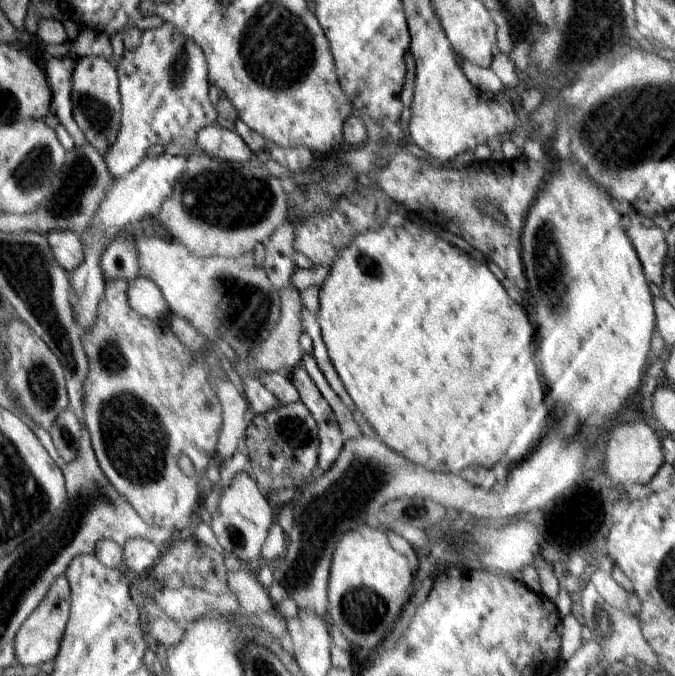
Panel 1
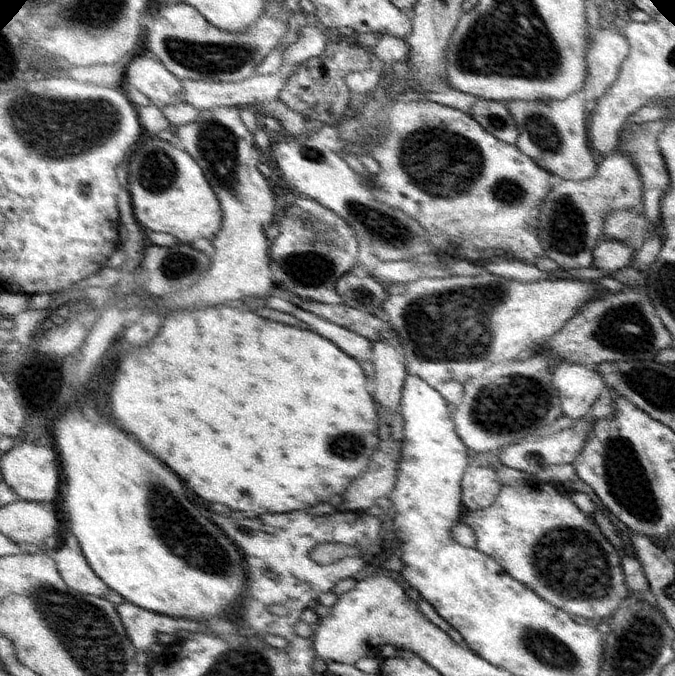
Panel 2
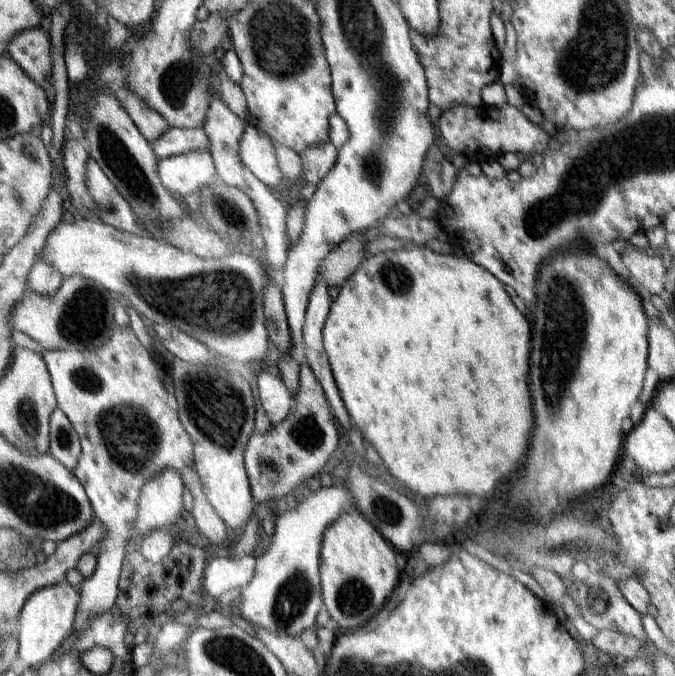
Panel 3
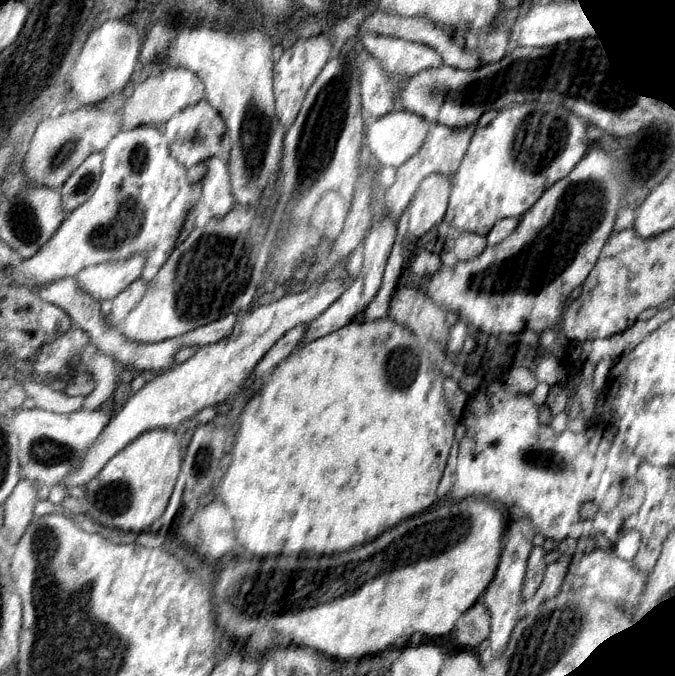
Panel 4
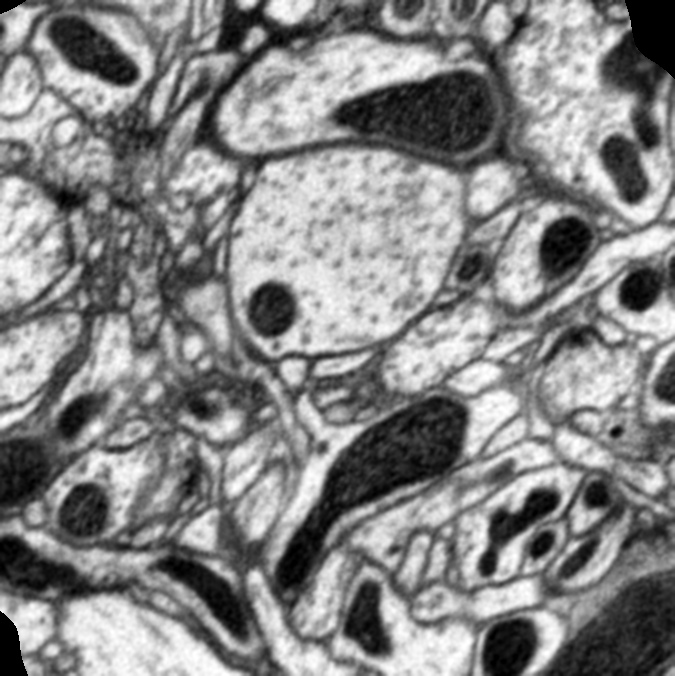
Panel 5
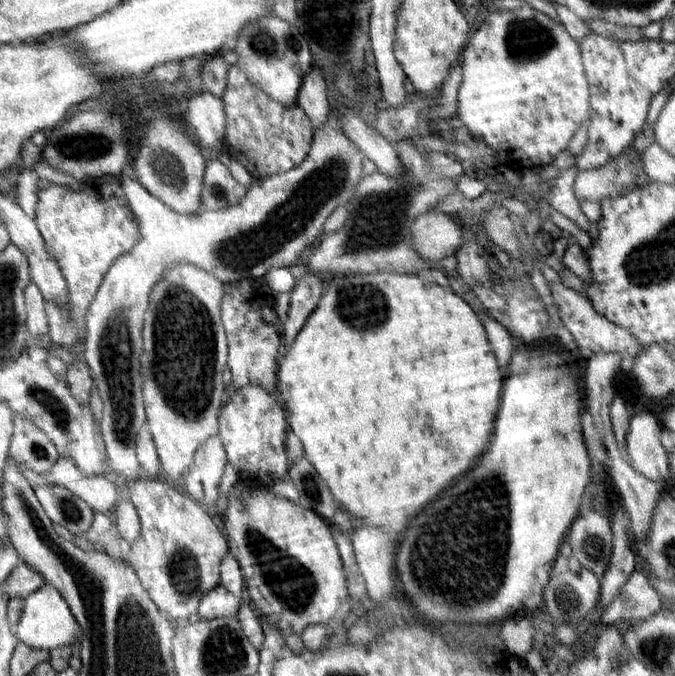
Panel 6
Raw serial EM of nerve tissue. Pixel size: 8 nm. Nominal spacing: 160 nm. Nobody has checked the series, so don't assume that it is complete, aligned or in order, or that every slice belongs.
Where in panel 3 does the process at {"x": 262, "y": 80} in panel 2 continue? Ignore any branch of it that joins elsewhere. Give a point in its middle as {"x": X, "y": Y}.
{"x": 298, "y": 661}

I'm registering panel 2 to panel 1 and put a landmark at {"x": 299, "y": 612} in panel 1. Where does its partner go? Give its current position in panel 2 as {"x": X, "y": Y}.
{"x": 202, "y": 128}

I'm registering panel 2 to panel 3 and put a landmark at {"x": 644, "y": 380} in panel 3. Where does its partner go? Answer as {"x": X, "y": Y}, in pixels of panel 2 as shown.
{"x": 73, "y": 523}

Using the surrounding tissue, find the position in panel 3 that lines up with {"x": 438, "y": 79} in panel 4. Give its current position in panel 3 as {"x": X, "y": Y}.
{"x": 180, "y": 87}

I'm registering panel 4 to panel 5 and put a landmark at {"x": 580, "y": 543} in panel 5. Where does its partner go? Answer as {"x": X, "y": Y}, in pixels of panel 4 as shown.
{"x": 47, "y": 187}

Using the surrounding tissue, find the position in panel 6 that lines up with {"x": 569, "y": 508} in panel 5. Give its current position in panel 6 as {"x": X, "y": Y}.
{"x": 64, "y": 485}

